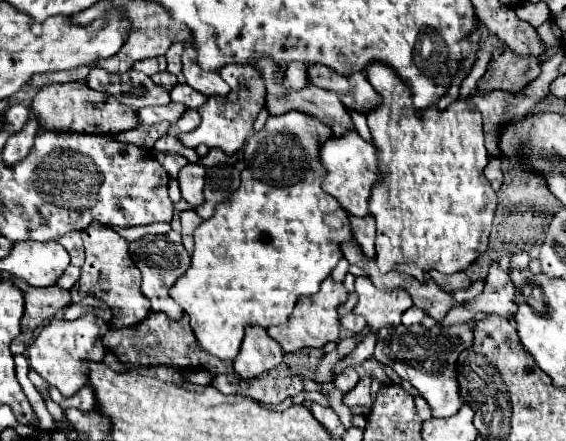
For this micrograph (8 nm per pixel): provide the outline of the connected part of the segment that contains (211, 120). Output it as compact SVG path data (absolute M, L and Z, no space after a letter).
M225 65L219 73L227 77L227 85L231 87L231 93L225 97L209 97L205 105L197 109L201 115L199 127L191 133L183 133L179 141L185 147L195 149L197 145L203 143L207 147L219 147L227 155L233 155L243 147L243 143L247 141L253 129L253 121L257 119L259 111L265 107L265 85L259 71L253 69L251 65Z

